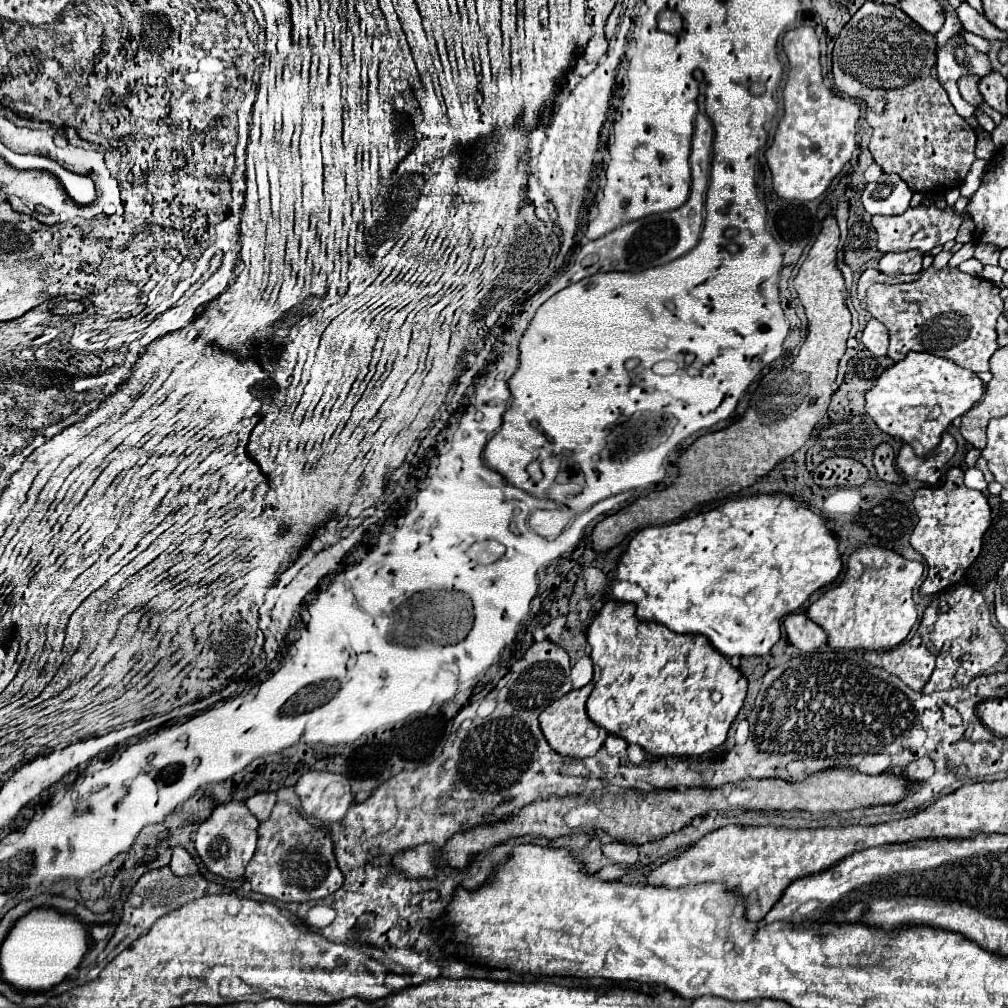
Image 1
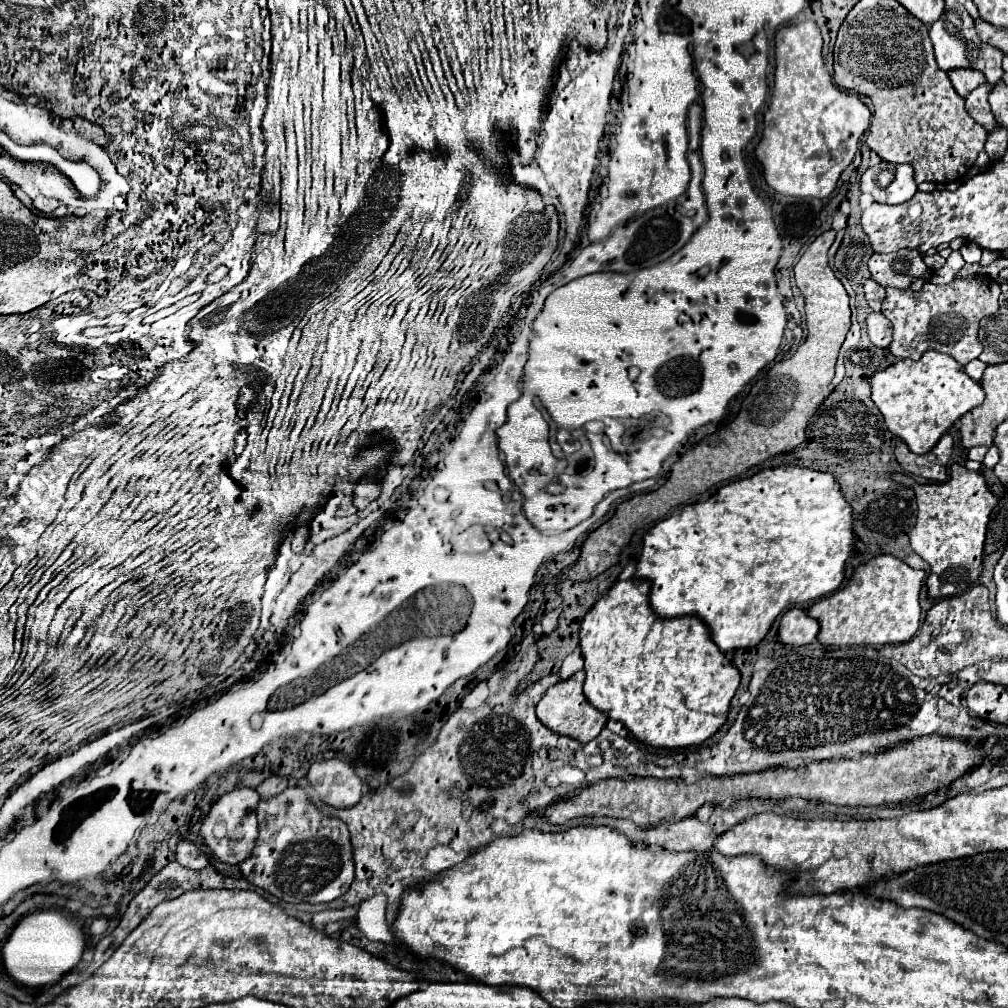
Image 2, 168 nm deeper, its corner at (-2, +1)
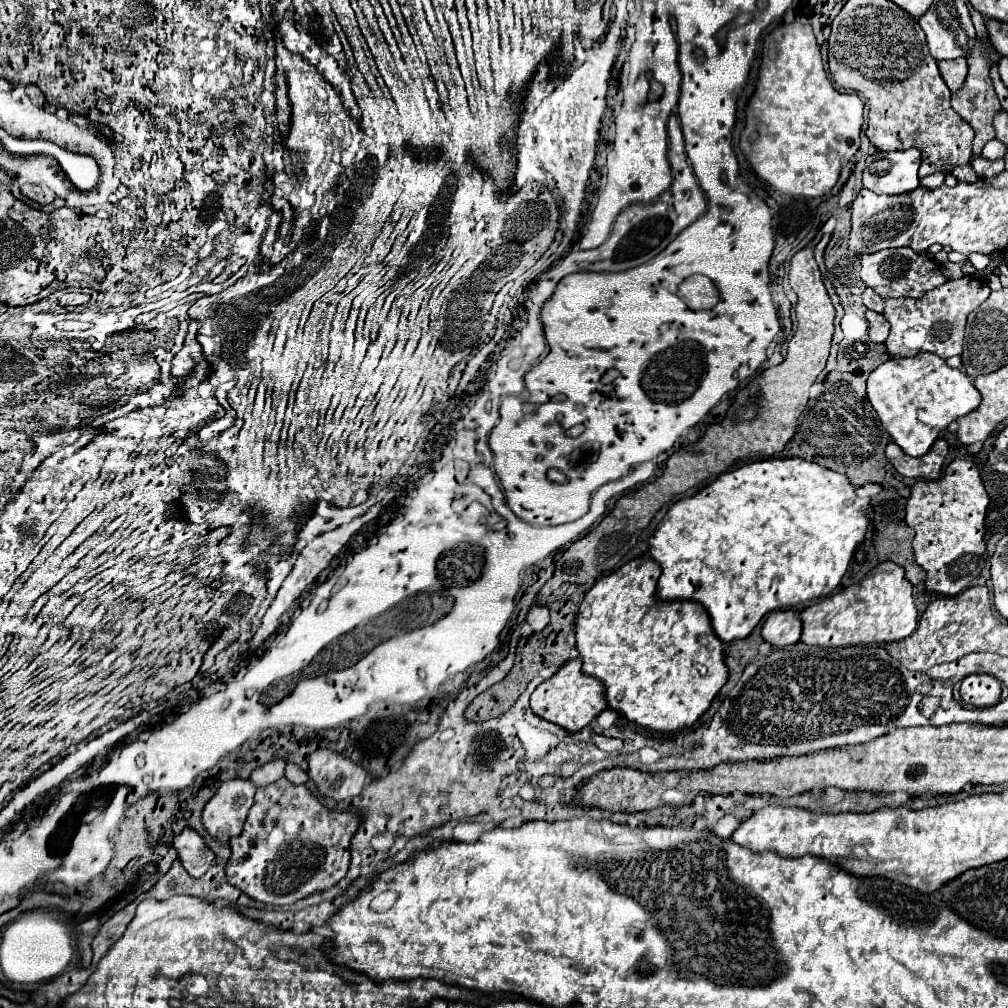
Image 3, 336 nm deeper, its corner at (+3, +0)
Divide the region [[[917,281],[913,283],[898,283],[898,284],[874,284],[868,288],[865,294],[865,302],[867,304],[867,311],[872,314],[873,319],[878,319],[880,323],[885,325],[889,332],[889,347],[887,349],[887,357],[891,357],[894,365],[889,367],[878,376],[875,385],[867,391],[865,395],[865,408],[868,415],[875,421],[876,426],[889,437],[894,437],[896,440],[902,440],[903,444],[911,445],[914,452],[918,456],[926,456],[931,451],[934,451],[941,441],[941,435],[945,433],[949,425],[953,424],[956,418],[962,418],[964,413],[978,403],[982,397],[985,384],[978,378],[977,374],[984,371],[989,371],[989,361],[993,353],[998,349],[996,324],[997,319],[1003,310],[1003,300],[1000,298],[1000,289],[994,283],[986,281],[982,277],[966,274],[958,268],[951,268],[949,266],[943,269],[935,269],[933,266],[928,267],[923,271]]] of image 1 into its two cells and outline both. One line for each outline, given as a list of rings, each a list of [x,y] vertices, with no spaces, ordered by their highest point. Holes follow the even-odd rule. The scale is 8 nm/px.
[[[933,266],[923,271],[913,283],[874,284],[865,294],[867,311],[873,319],[878,319],[889,332],[887,357],[894,362],[902,361],[910,351],[931,353],[953,361],[955,365],[979,374],[989,371],[989,361],[998,349],[996,324],[1003,310],[1000,289],[982,277],[966,274],[949,266],[935,269]]]
[[[910,351],[905,359],[894,362],[892,367],[878,376],[875,385],[865,395],[865,408],[882,432],[896,440],[902,440],[903,444],[911,445],[918,456],[926,456],[938,447],[946,428],[978,403],[984,390],[985,384],[973,371],[955,365],[950,359],[931,353]]]

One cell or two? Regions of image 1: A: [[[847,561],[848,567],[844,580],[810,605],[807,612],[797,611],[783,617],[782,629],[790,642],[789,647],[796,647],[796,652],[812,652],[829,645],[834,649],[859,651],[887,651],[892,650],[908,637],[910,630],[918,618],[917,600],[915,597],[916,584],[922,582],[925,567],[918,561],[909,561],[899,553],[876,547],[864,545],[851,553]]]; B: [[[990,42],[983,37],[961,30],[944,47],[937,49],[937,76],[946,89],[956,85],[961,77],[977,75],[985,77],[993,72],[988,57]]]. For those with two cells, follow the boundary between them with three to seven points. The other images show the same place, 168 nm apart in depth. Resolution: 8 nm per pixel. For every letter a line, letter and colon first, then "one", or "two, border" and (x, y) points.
A: two, border (807, 612), (807, 616), (825, 632), (827, 643)
B: two, border (960, 32), (959, 37), (962, 40), (972, 44), (986, 54)

